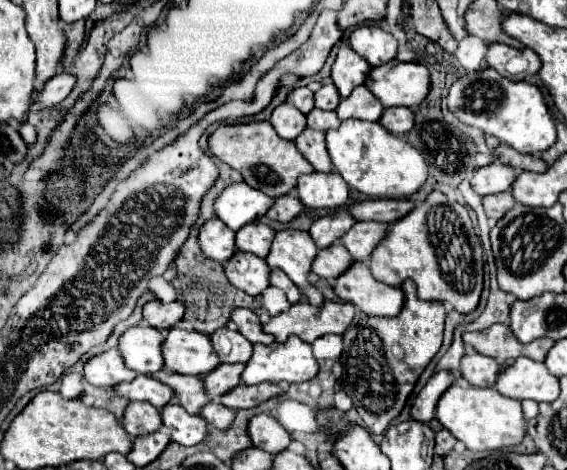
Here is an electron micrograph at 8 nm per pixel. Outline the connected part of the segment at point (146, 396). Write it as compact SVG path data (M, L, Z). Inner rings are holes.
M137 376L137 378L135 378L133 382L129 382L129 384L119 384L119 386L115 388L115 392L117 392L119 396L129 398L129 400L151 402L151 404L157 406L159 410L161 410L165 404L169 404L169 402L173 400L173 396L175 396L173 390L171 390L167 384L155 380L153 376Z

